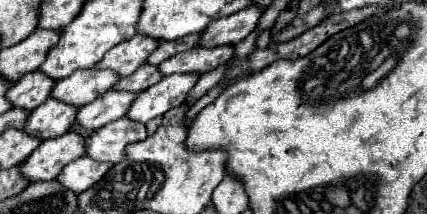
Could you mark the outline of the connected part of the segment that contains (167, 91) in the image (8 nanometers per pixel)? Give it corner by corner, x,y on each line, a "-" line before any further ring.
178,73
164,77
160,83
138,93
138,99
128,111
128,117
140,123
148,123
158,115
164,115
170,107
178,107
178,103
186,101
188,91
196,85
198,77
198,73

